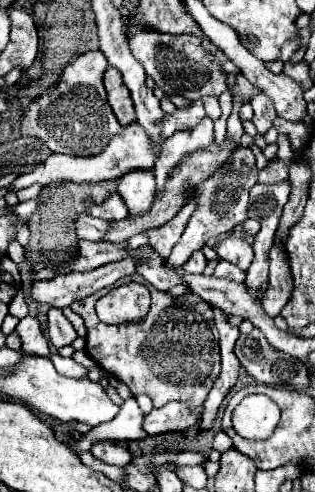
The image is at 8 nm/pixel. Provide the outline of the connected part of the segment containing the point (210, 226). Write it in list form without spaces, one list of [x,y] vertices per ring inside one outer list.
[[[238,146],[232,154],[232,166],[226,174],[222,174],[222,170],[218,170],[216,174],[212,174],[212,178],[208,178],[208,182],[200,182],[200,186],[196,186],[196,200],[198,200],[196,210],[190,216],[190,220],[186,224],[186,232],[182,234],[180,242],[174,246],[170,258],[166,260],[166,268],[180,268],[196,250],[200,250],[206,244],[206,240],[230,234],[236,224],[244,222],[248,218],[248,214],[246,214],[248,192],[256,182],[258,182],[256,158],[250,148]]]

